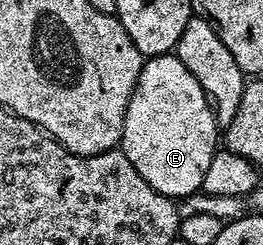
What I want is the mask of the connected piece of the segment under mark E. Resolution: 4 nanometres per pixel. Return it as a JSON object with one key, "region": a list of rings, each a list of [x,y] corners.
{"region":[[[175,53],[157,54],[145,61],[130,104],[126,108],[122,149],[130,164],[138,168],[142,180],[146,180],[150,188],[167,198],[179,200],[203,187],[206,168],[210,168],[210,160],[218,149],[218,123],[198,80],[190,76],[190,68],[186,68],[186,64],[182,64]]]}

